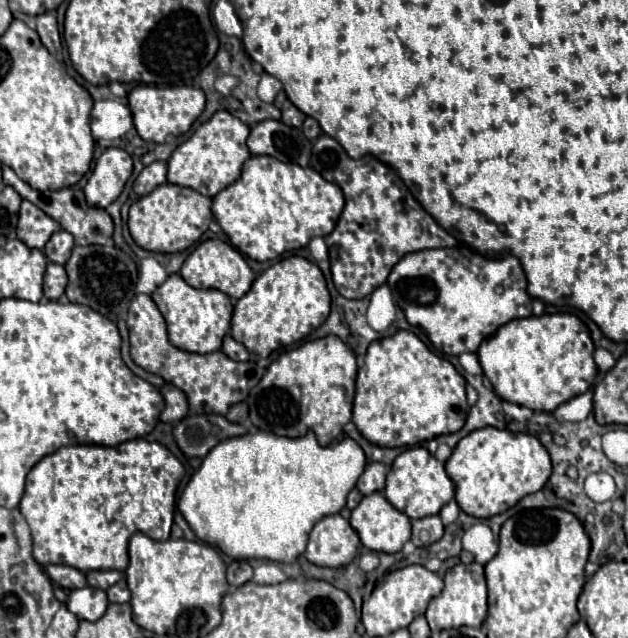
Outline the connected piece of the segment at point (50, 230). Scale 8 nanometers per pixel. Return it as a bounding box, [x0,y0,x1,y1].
[17,201,61,249]

